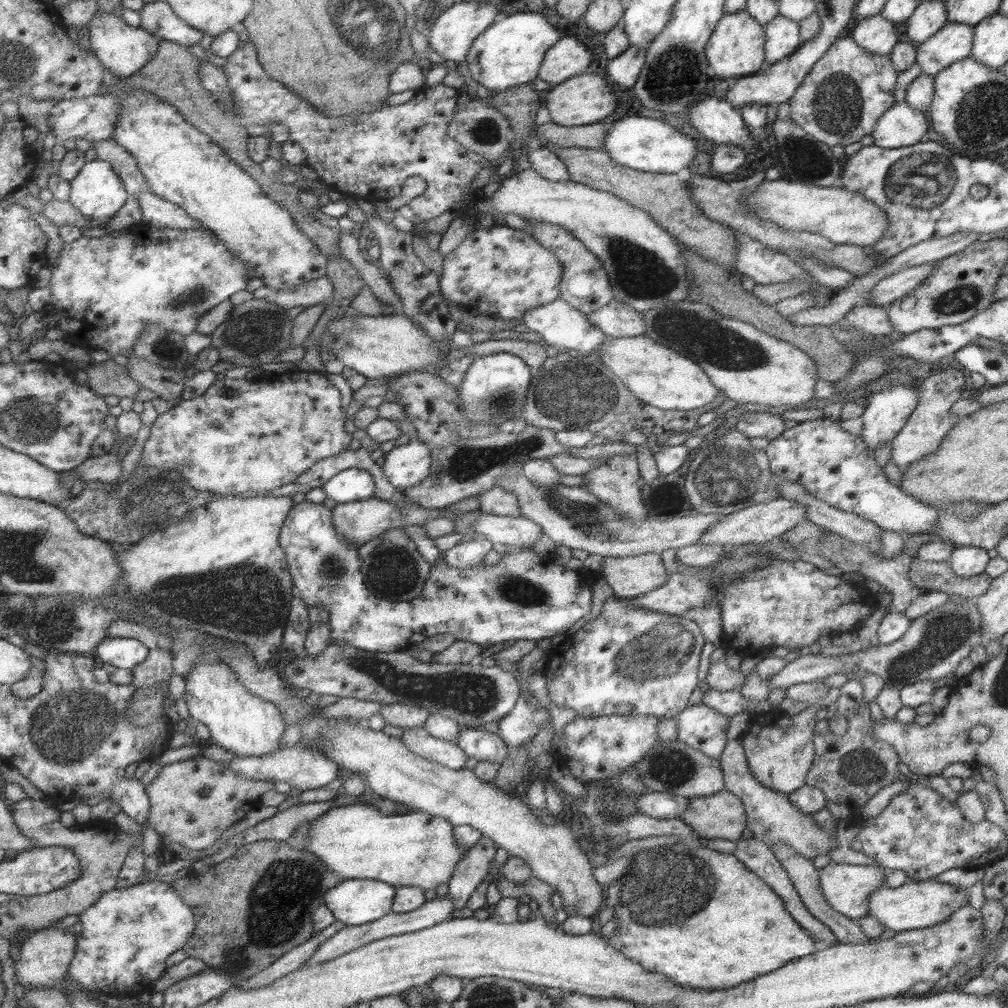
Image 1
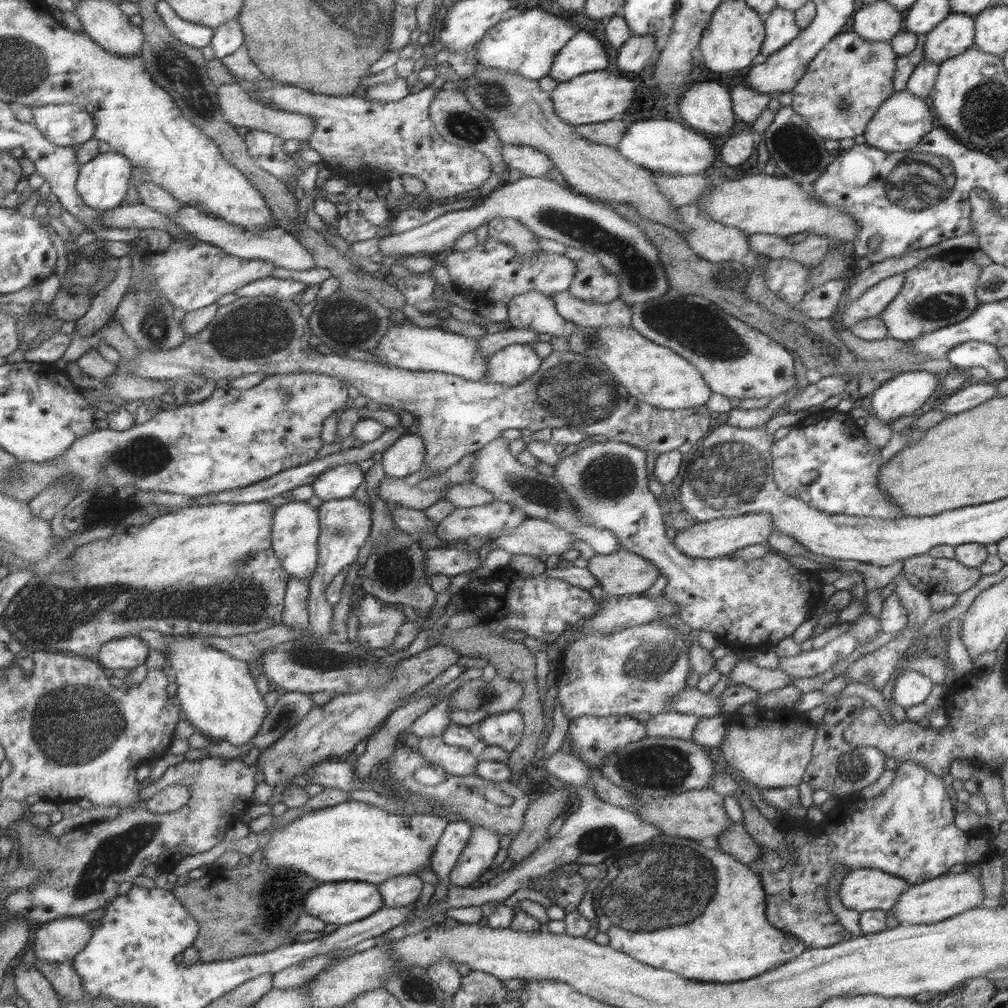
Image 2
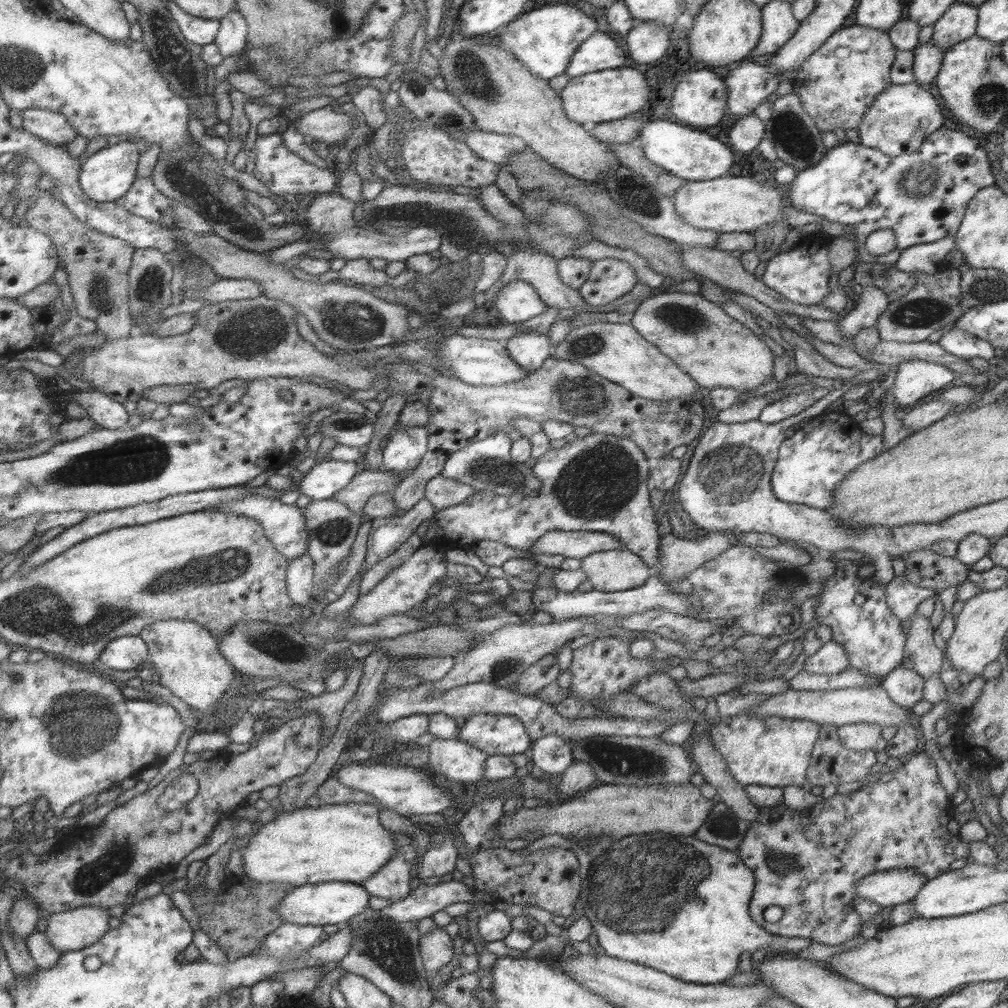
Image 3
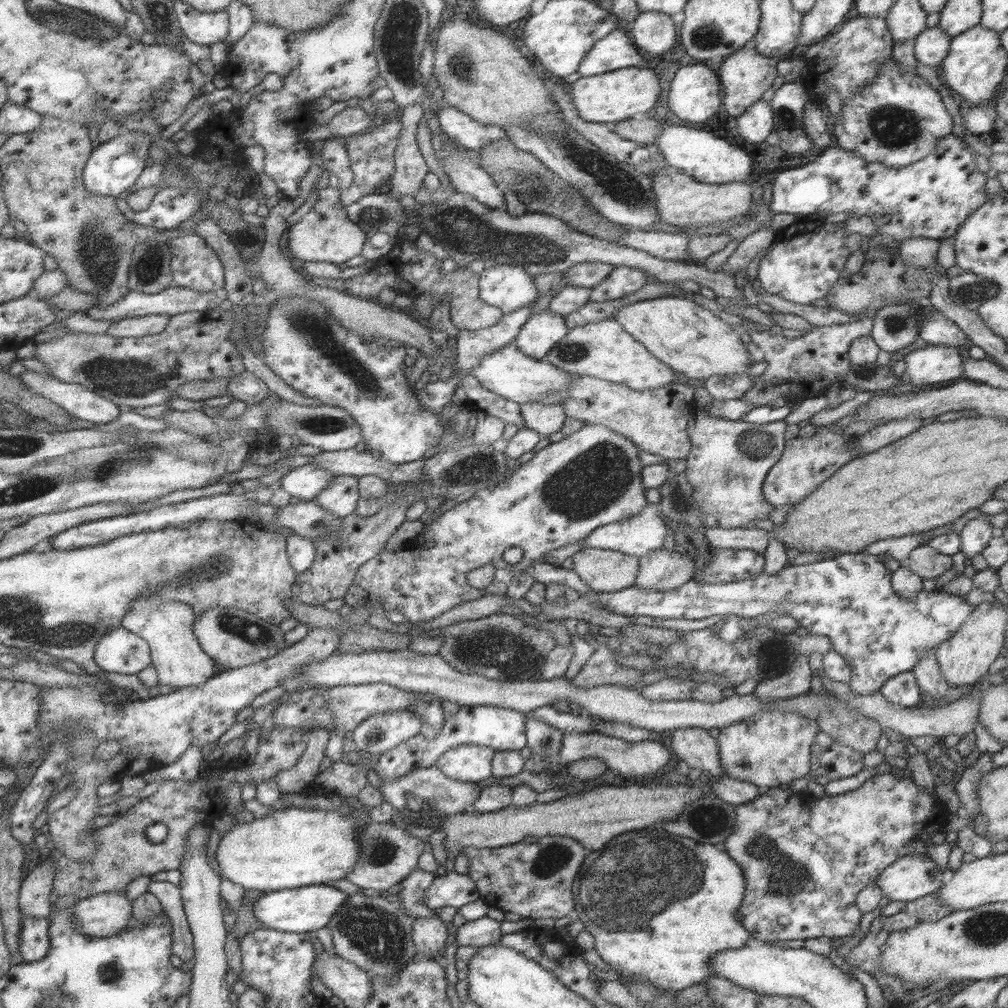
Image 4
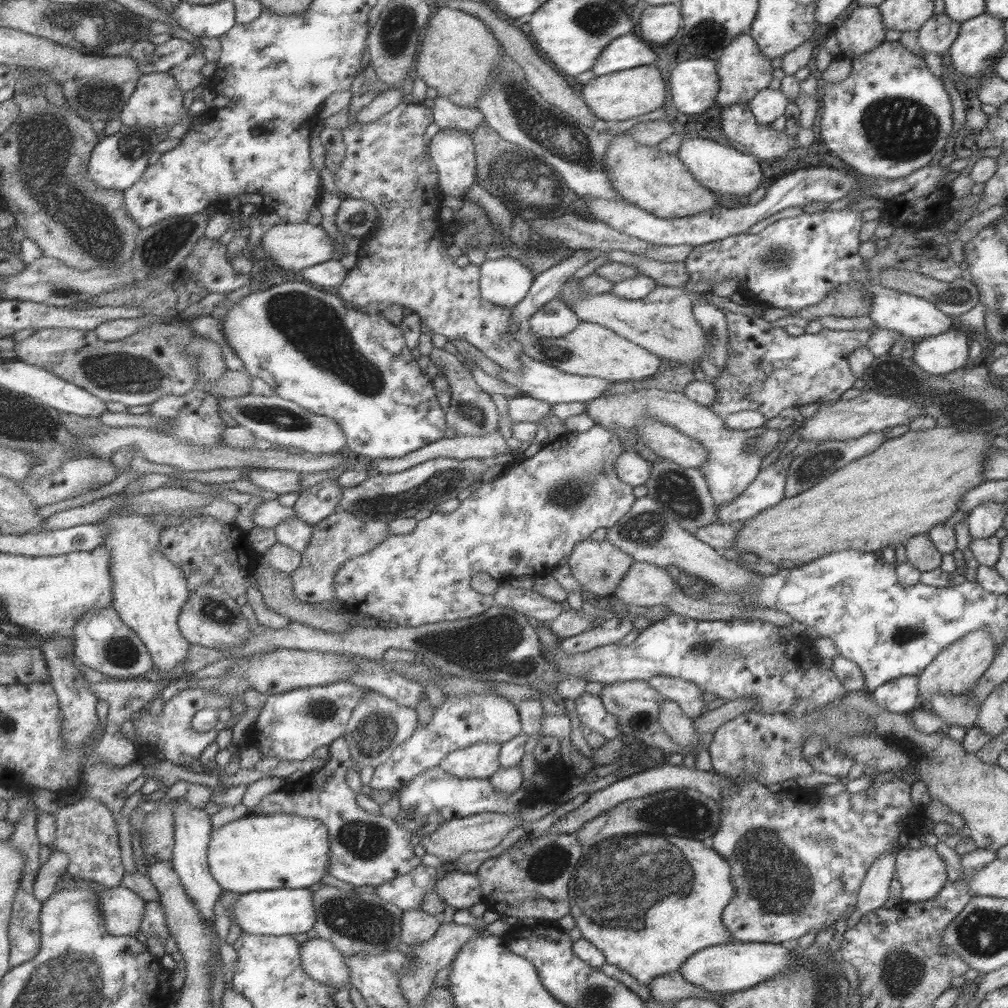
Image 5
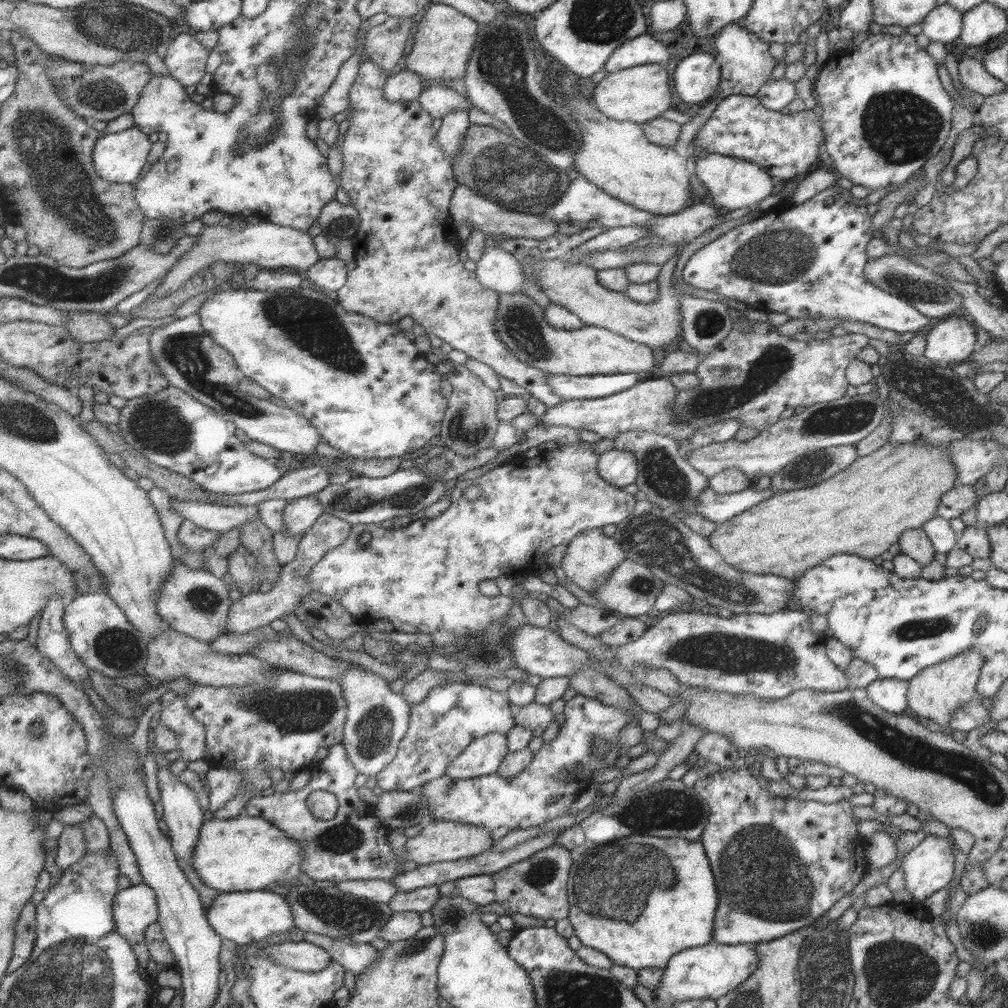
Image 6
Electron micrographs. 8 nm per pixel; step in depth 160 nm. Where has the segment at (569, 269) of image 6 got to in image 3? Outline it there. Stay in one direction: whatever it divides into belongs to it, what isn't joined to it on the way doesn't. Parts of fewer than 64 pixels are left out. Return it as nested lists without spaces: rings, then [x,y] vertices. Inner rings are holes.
[[[658,293],[634,310],[630,325],[676,364],[697,385],[711,390],[731,387],[747,392],[772,380],[775,356],[750,329],[729,317],[721,307],[707,302],[700,294]]]

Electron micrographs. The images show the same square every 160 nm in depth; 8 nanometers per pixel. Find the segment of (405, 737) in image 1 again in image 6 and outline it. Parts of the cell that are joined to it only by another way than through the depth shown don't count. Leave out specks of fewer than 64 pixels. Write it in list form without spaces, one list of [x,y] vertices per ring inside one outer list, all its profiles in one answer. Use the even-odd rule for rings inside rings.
[[[503,733],[484,734],[474,738],[457,758],[453,758],[445,769],[445,775],[454,780],[462,780],[497,773],[499,764],[507,753]]]

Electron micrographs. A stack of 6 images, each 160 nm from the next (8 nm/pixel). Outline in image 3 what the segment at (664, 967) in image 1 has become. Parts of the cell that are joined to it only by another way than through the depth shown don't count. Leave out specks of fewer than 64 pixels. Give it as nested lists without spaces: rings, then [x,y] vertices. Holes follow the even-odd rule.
[[[659,831],[657,834],[627,835],[613,841],[601,854],[592,859],[587,873],[581,876],[578,899],[583,903],[583,915],[590,920],[598,945],[607,956],[650,966],[683,982],[715,984],[723,982],[740,970],[737,962],[741,952],[754,952],[755,955],[794,955],[813,944],[811,939],[769,934],[749,919],[747,906],[754,884],[752,870],[739,860],[735,852],[695,840],[693,835]]]

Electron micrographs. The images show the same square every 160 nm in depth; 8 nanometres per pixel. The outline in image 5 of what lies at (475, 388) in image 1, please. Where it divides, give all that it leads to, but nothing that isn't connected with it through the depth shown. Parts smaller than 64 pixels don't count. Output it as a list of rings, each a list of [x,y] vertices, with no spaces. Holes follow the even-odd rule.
[[[562,300],[543,304],[527,320],[532,333],[539,338],[559,338],[569,334],[579,323],[578,318]]]

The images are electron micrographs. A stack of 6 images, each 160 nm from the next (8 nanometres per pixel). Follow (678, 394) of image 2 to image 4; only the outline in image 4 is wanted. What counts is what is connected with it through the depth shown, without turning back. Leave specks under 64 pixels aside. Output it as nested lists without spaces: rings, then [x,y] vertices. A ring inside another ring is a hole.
[[[613,319],[588,322],[570,328],[565,336],[547,351],[543,359],[565,372],[600,378],[633,390],[659,388],[668,382],[676,381],[672,368],[651,356],[643,345],[627,334]]]

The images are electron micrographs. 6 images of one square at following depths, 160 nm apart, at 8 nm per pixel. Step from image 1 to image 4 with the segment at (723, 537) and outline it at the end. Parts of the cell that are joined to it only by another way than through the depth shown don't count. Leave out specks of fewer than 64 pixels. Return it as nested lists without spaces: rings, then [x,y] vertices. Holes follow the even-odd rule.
[[[663,547],[651,554],[638,557],[638,565],[639,568],[632,586],[643,590],[673,590],[693,578],[696,570],[692,558],[686,554],[669,552]]]

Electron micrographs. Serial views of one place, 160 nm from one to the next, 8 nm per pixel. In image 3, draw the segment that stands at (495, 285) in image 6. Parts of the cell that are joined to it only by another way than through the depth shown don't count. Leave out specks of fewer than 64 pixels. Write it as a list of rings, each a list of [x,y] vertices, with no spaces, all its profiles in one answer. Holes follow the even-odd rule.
[[[511,280],[503,284],[495,294],[494,306],[504,324],[522,323],[547,307],[541,303],[536,291],[523,280]]]

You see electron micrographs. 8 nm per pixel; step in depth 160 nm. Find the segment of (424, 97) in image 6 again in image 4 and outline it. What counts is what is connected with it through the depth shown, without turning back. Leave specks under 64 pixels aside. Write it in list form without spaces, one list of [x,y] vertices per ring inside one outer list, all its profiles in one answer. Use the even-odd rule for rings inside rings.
[[[445,104],[434,117],[448,138],[455,144],[473,151],[478,151],[495,139],[507,139],[504,129],[493,123],[480,123],[464,112]]]

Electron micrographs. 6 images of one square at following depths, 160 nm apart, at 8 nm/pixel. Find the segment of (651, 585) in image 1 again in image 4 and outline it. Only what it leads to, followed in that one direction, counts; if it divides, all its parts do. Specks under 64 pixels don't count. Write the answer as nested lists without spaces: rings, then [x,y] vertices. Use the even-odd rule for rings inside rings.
[[[598,548],[580,549],[571,560],[572,571],[598,593],[614,593],[632,586],[639,568],[636,556]]]

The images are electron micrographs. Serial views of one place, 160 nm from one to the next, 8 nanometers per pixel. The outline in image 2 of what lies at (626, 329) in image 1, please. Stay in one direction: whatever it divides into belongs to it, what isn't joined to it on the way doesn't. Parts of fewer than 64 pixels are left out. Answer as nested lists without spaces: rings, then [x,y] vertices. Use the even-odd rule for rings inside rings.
[[[567,291],[549,294],[555,303],[557,314],[579,326],[601,329],[602,326],[627,326],[630,324],[632,308],[616,299],[605,305],[591,304],[571,297]]]

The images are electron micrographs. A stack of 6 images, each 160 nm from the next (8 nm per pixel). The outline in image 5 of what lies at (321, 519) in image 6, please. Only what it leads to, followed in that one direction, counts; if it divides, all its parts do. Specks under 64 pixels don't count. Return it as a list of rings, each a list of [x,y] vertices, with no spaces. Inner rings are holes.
[[[335,510],[326,518],[312,526],[312,533],[309,542],[300,552],[299,567],[290,572],[292,580],[292,593],[299,602],[329,601],[333,596],[333,577],[336,570],[345,560],[354,556],[362,555],[371,547],[374,547],[389,535],[387,533],[387,522],[380,520],[368,520],[363,522],[355,515]]]

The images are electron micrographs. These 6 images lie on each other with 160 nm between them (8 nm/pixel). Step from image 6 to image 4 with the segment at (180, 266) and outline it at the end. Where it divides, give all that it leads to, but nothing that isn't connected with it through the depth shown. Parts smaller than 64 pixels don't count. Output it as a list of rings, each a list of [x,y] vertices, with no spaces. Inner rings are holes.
[[[327,187],[318,191],[318,198],[311,210],[297,220],[296,224],[288,226],[287,230],[287,248],[291,252],[293,258],[301,260],[301,262],[331,262],[333,264],[341,264],[353,256],[357,256],[361,252],[361,246],[365,242],[366,234],[359,229],[353,222],[347,219],[345,215],[345,207],[341,207],[339,201],[340,191]]]

